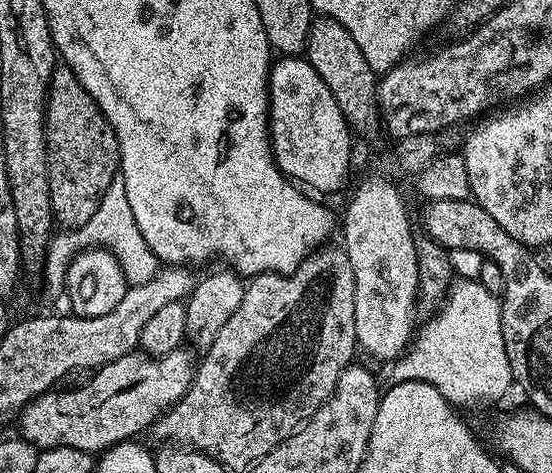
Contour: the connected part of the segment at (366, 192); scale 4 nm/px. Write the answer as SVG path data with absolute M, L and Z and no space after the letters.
M373 176L370 182L365 182L353 194L353 199L345 206L345 219L340 219L339 234L345 237L343 241L343 249L347 260L351 260L351 272L355 272L355 336L357 337L357 345L362 351L366 350L373 358L378 358L386 364L392 363L394 360L404 355L407 347L410 345L411 339L415 334L415 326L413 330L413 309L419 306L419 264L417 263L417 241L415 233L413 234L413 226L409 223L409 214L405 211L405 202L401 199L401 194L396 190L397 186L392 181L382 177Z

